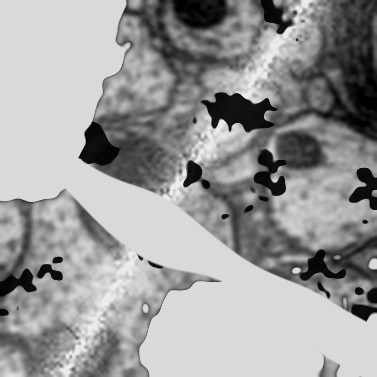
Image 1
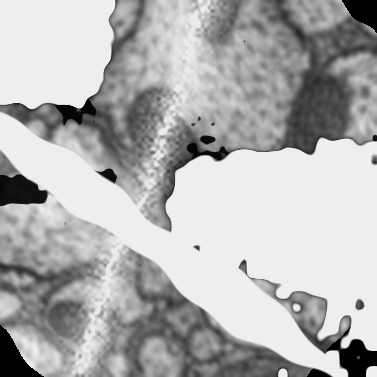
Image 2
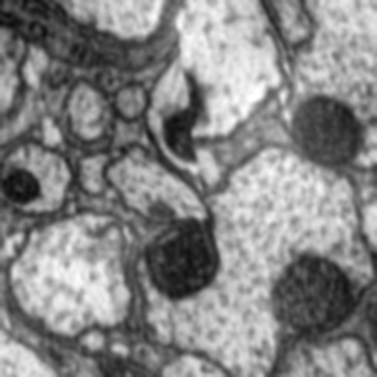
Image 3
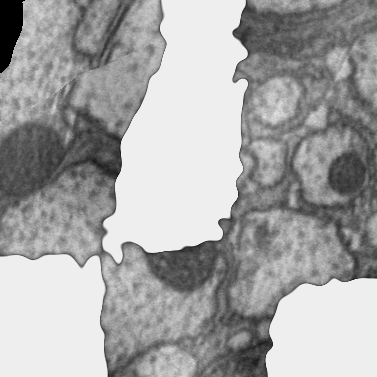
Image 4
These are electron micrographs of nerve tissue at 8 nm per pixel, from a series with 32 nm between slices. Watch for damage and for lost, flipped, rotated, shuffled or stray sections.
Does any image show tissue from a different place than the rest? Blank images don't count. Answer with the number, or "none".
none

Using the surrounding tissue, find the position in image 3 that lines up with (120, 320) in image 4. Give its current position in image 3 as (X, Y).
(238, 332)

